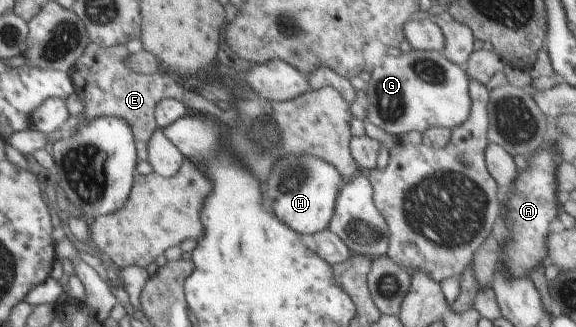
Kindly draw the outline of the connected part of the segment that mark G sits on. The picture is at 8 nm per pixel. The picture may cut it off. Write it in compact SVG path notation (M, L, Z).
M410 49L408 53L385 51L378 66L372 67L364 91L368 100L365 117L390 137L402 138L408 131L425 132L428 128L458 128L469 119L471 99L470 79L465 69L446 59L440 52Z

